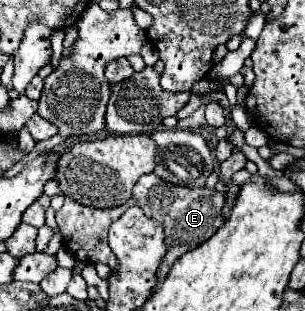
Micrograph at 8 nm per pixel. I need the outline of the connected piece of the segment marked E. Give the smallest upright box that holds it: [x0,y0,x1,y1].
[129,174,225,294]

